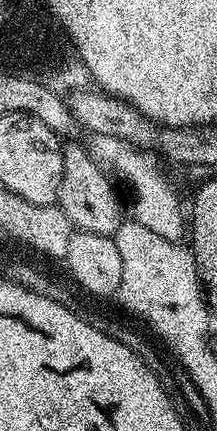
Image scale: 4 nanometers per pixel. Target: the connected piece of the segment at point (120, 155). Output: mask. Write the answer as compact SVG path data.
M89 132L85 138L87 140L84 140L84 147L87 155L101 164L107 163L107 158L111 158L117 172L125 178L134 191L133 214L131 214L133 221L142 224L144 228L149 228L163 239L180 242L183 234L184 237L186 234L186 216L185 213L183 216L180 202L158 166L155 159L157 157L151 151L142 150L133 142L116 136Z

